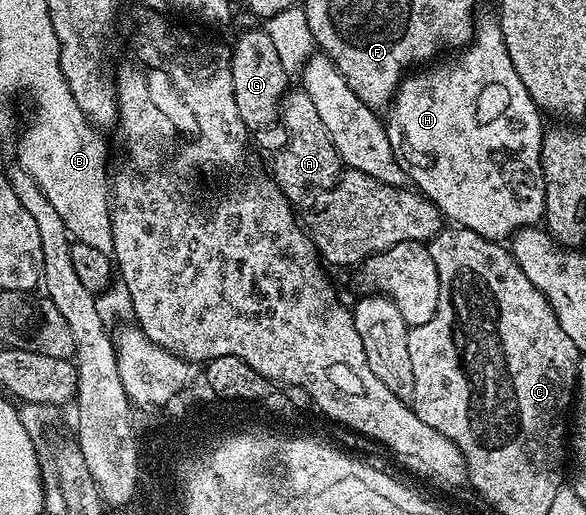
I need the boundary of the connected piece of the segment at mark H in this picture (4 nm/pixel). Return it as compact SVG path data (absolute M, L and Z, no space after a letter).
M495 17L484 18L475 23L474 40L459 51L457 58L448 58L445 62L437 61L429 65L425 74L412 72L401 81L400 86L392 95L390 109L386 114L386 129L390 136L390 144L394 148L394 156L398 164L404 168L407 181L424 197L433 202L449 223L465 226L468 230L478 232L484 238L508 240L518 230L526 226L537 225L544 216L544 173L540 163L540 145L544 139L545 123L540 123L542 112L528 95L526 84L518 80L518 72L514 72L514 64L510 64L510 52L506 52L506 40L502 40L502 28Z

